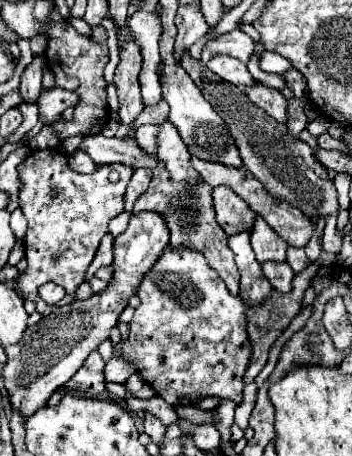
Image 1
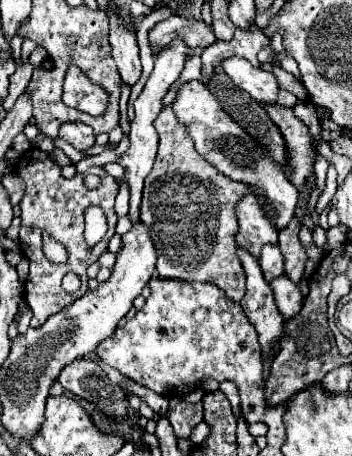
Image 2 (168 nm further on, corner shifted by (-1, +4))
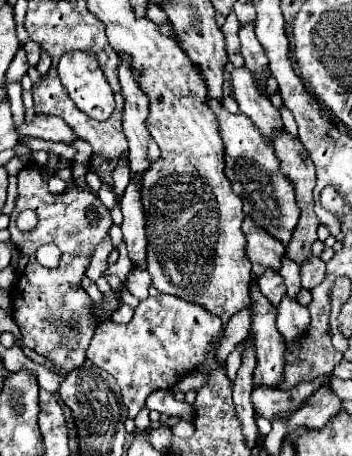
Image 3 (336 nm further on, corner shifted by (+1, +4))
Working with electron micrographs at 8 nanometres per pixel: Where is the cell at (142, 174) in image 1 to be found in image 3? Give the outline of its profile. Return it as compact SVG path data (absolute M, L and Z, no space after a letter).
M122 243L122 245L120 245L120 259L104 271L104 277L116 275L116 277L120 277L120 281L124 281L130 271L132 271L132 261L128 259L128 251L124 249L124 243Z

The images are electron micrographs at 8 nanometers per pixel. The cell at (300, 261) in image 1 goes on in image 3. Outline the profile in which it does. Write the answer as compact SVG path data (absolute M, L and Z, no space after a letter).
M284 257L284 259L282 259L280 275L282 275L282 279L284 279L286 287L288 287L288 297L290 297L290 299L296 299L298 291L302 289L302 287L300 287L300 267L298 267L292 259Z

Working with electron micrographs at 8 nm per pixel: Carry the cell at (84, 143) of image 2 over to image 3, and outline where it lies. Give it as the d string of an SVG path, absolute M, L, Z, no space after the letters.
M36 113L32 121L24 121L20 127L16 127L16 131L20 137L36 137L46 141L72 143L76 139L74 131L60 117L50 117L42 113Z

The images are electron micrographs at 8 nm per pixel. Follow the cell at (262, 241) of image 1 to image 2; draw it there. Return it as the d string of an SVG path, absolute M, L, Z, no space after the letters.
M264 245L262 253L260 253L260 267L264 271L266 281L284 273L284 257L282 257L278 245Z

